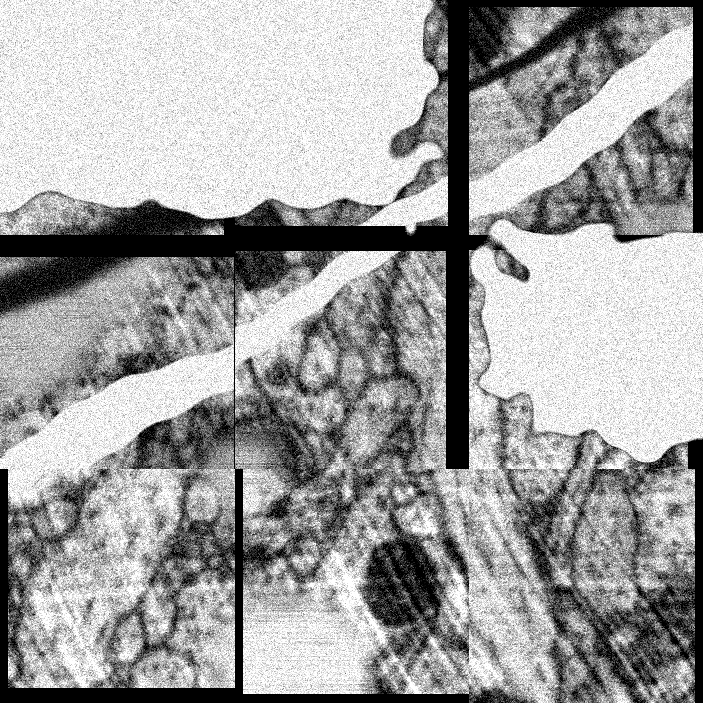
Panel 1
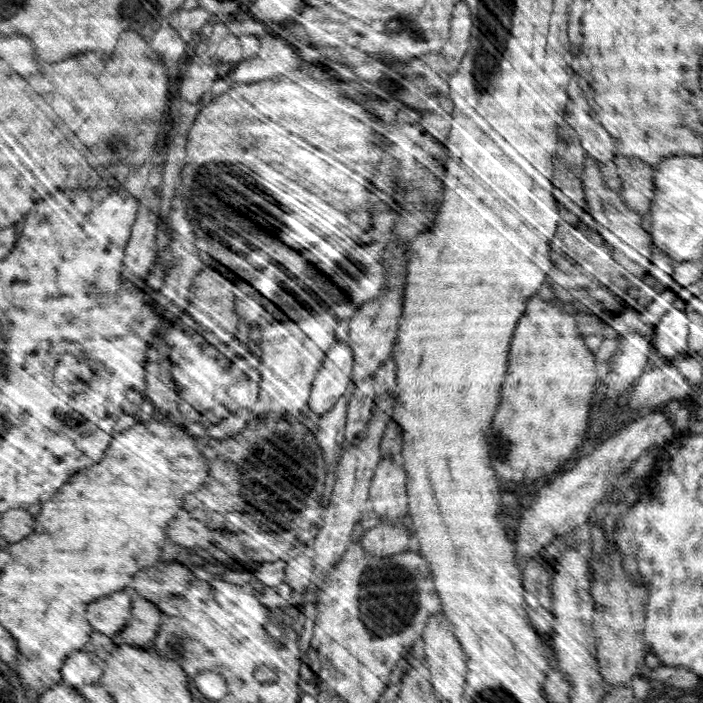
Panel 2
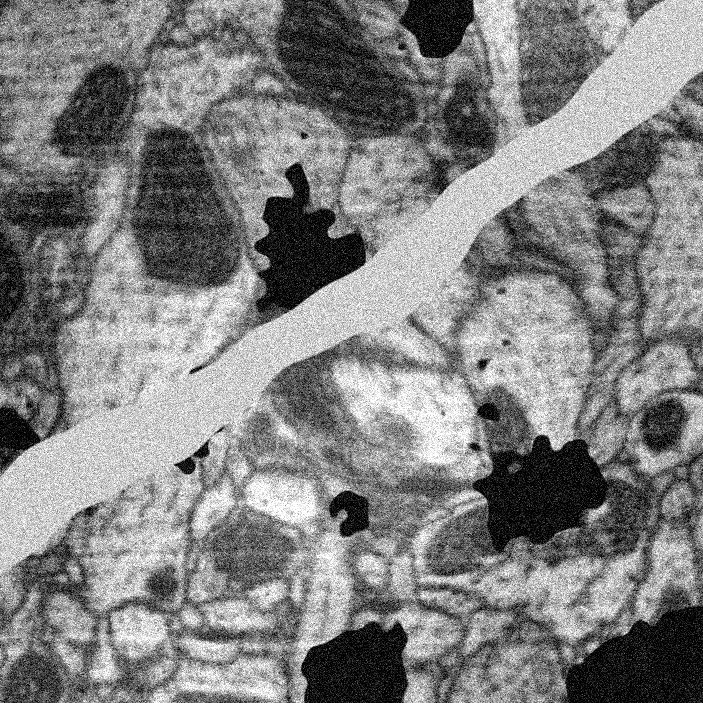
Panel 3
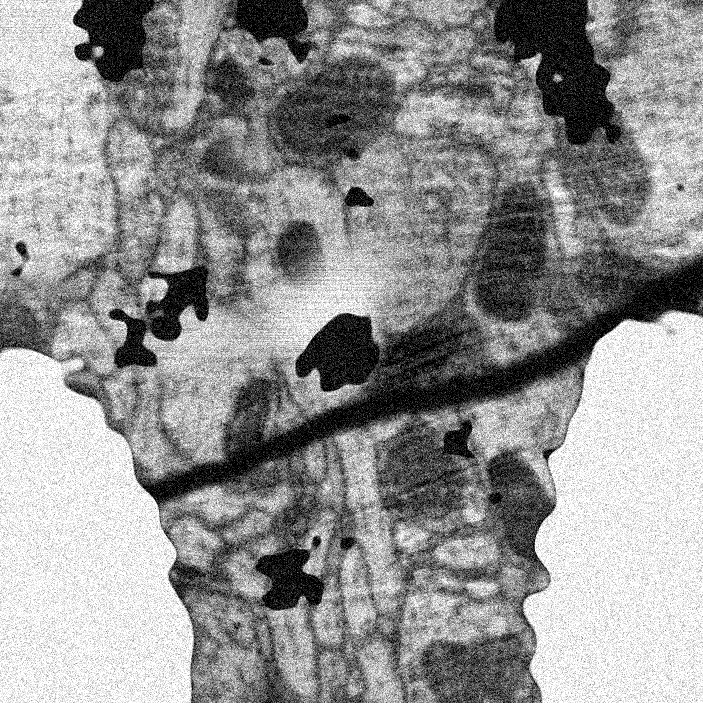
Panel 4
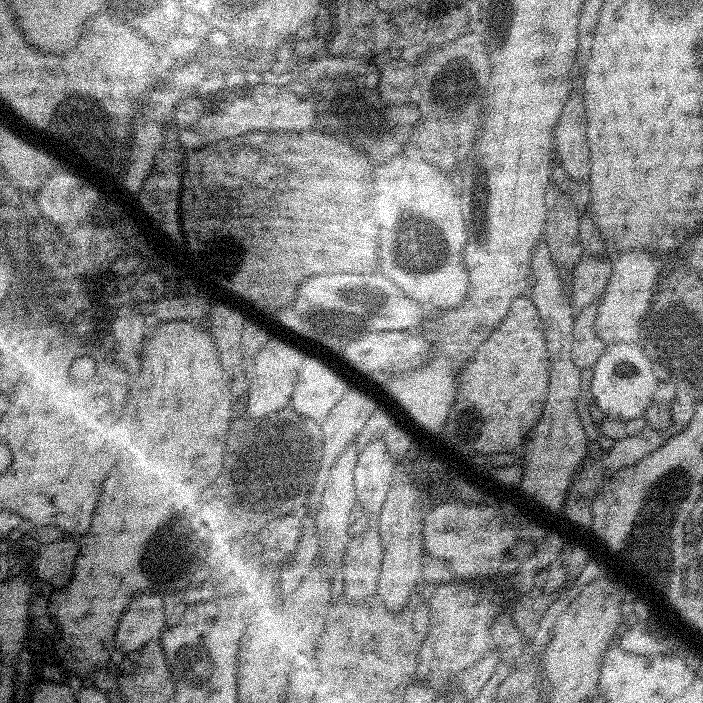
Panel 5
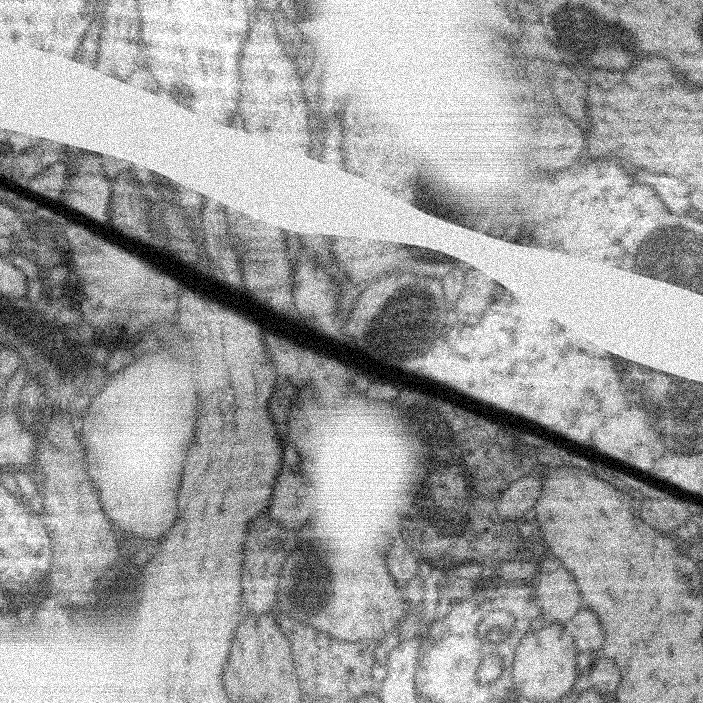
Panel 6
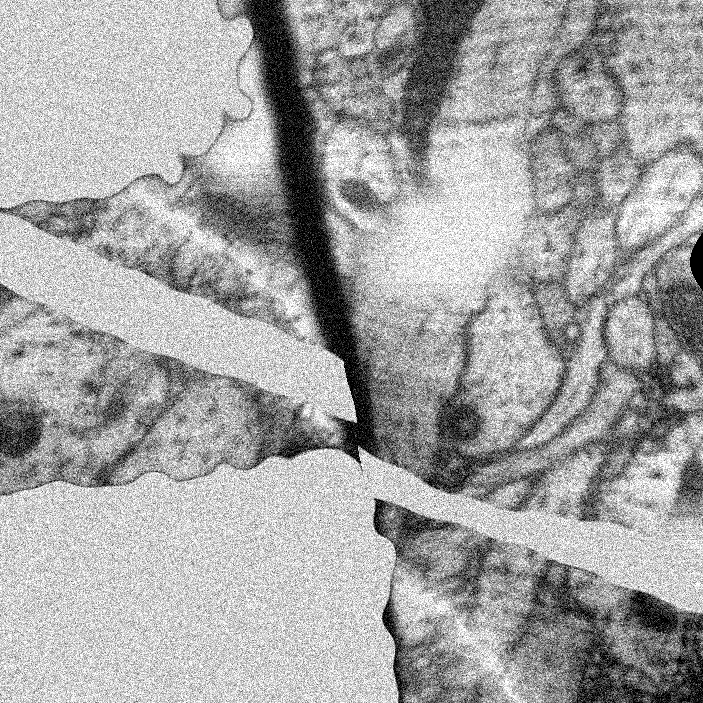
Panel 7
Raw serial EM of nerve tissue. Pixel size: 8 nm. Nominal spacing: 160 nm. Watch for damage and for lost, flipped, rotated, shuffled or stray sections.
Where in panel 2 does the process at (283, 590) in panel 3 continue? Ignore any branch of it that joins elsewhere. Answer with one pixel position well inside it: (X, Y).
(299, 573)

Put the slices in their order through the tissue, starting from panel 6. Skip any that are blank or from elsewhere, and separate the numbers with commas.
6, 1, 2, 7, 5, 4, 3

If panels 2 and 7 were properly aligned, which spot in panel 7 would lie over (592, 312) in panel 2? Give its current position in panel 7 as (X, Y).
(557, 297)

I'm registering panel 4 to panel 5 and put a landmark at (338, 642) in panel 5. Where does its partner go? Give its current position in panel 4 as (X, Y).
(337, 661)

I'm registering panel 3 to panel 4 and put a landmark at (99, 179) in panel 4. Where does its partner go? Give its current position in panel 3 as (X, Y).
(666, 213)

